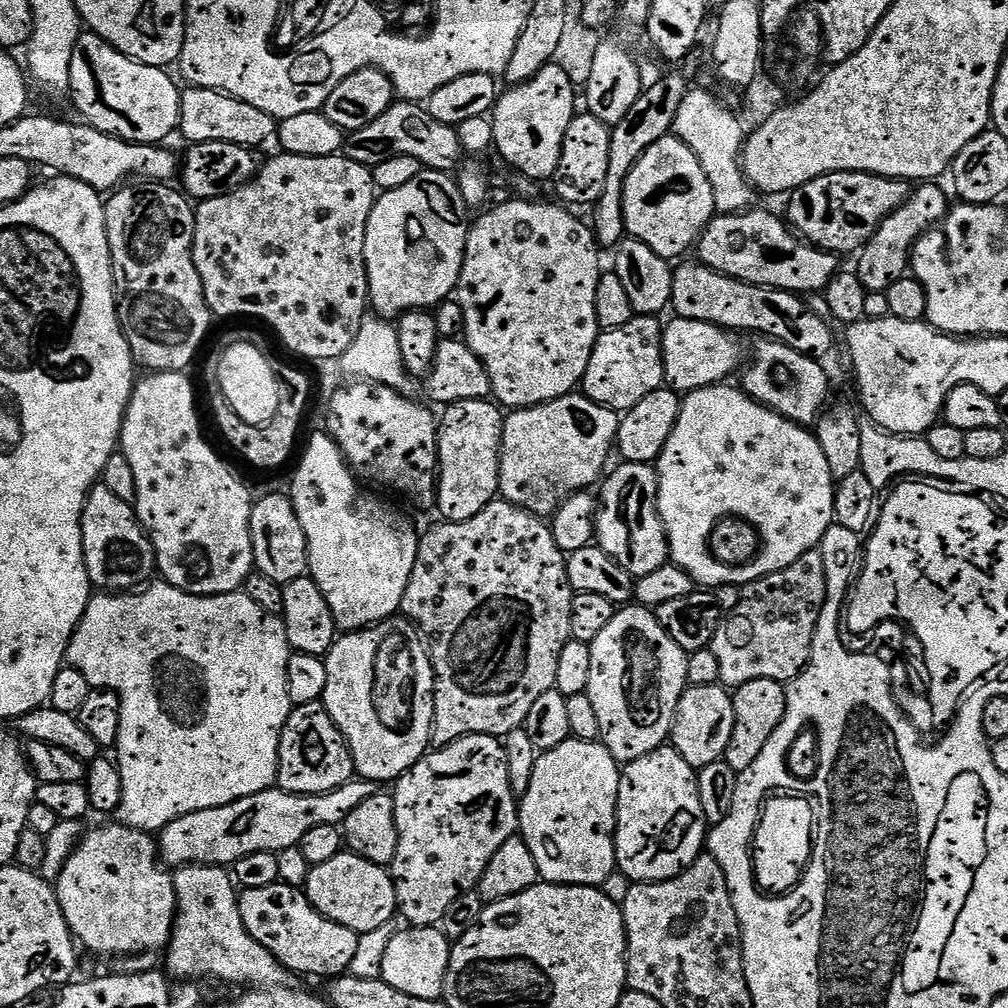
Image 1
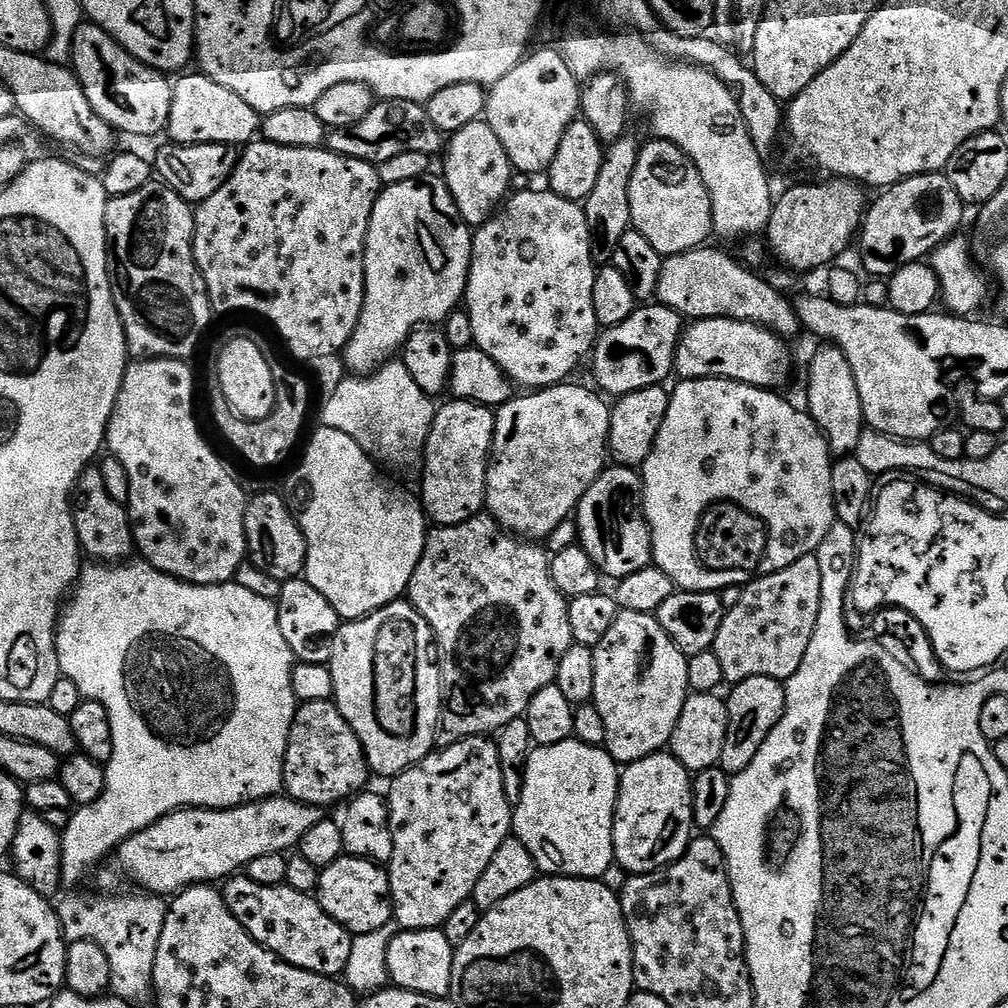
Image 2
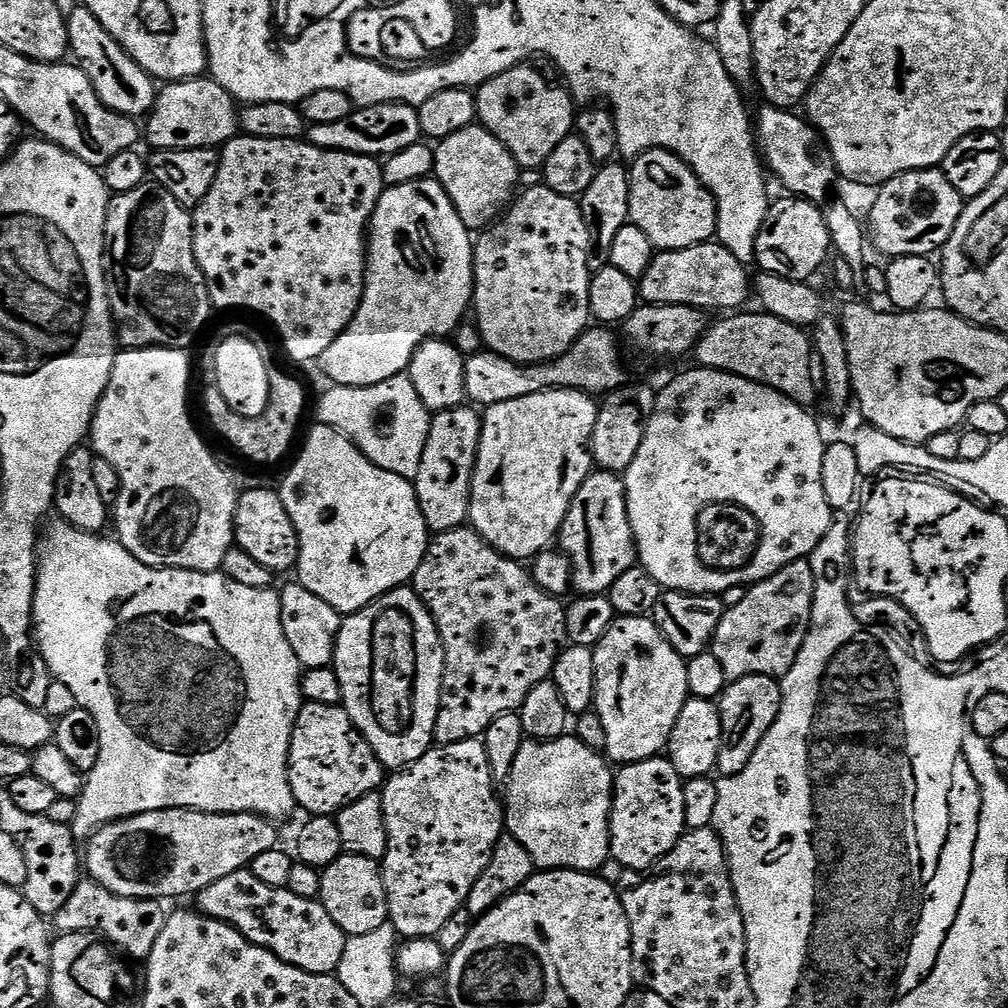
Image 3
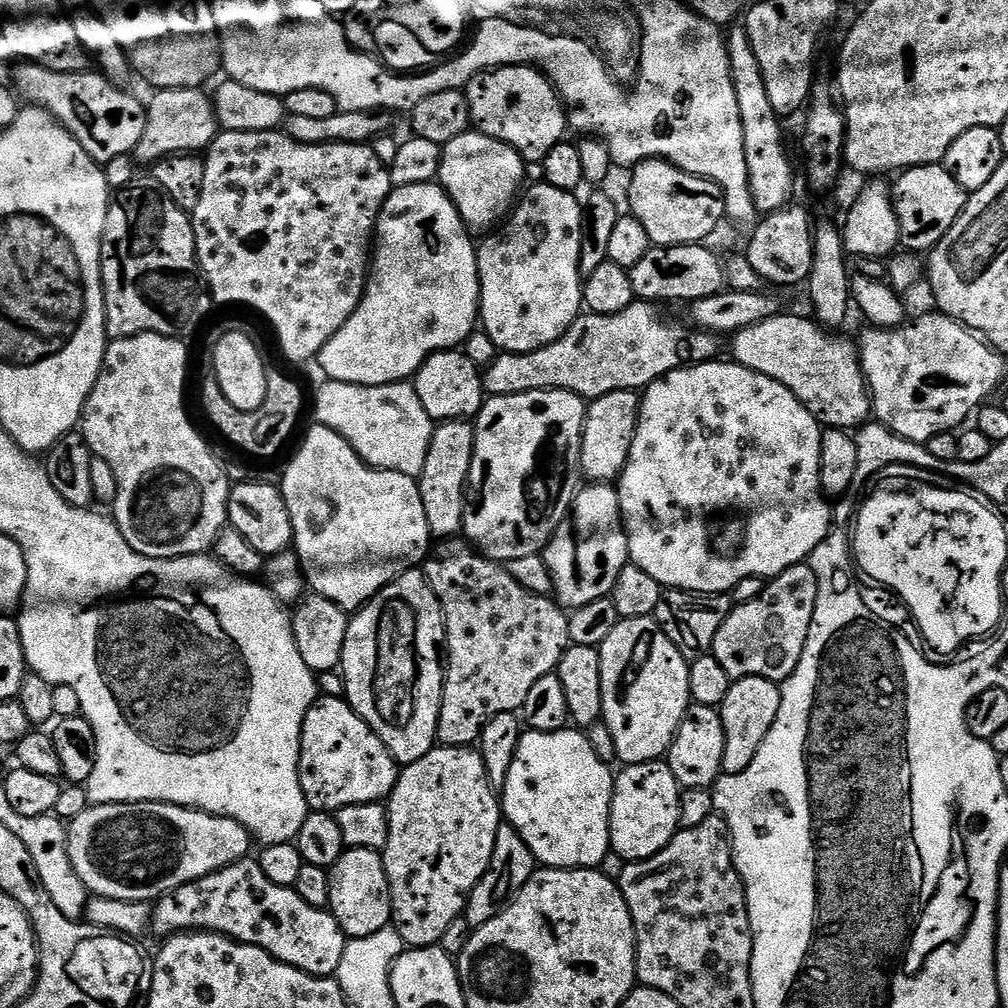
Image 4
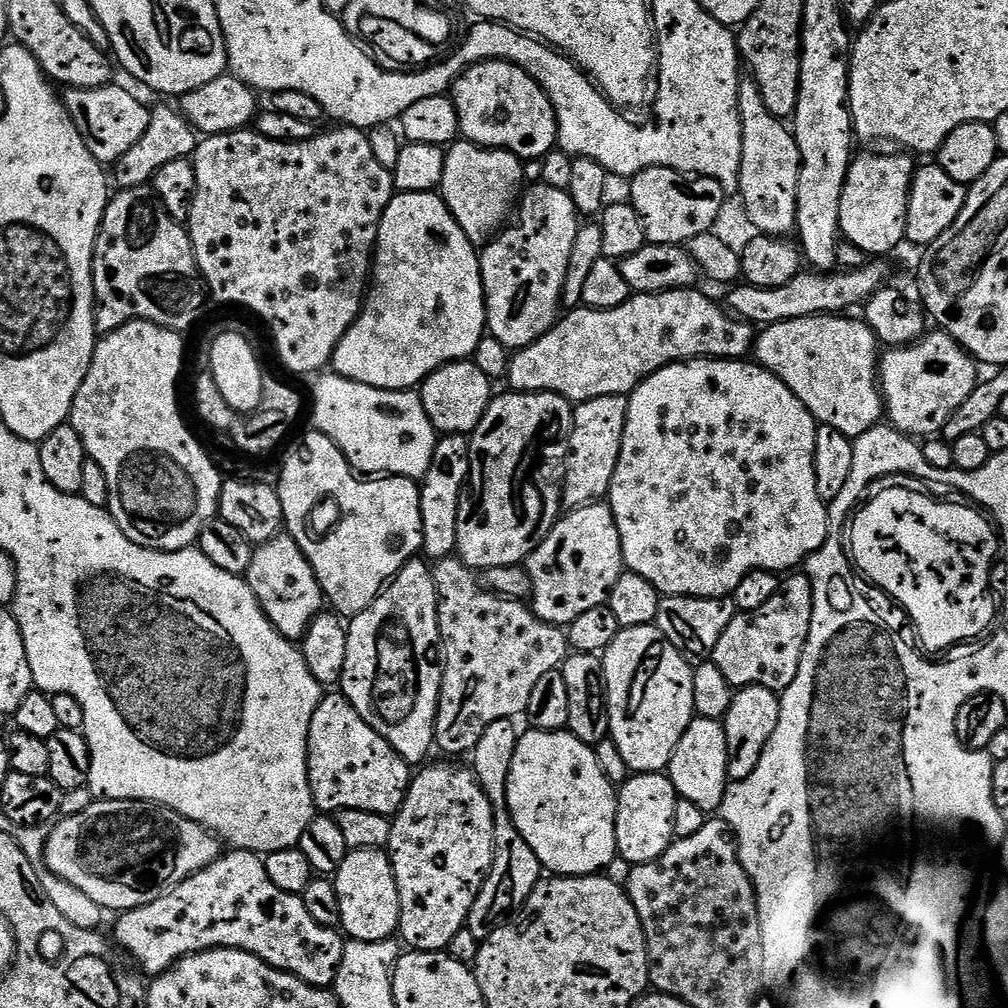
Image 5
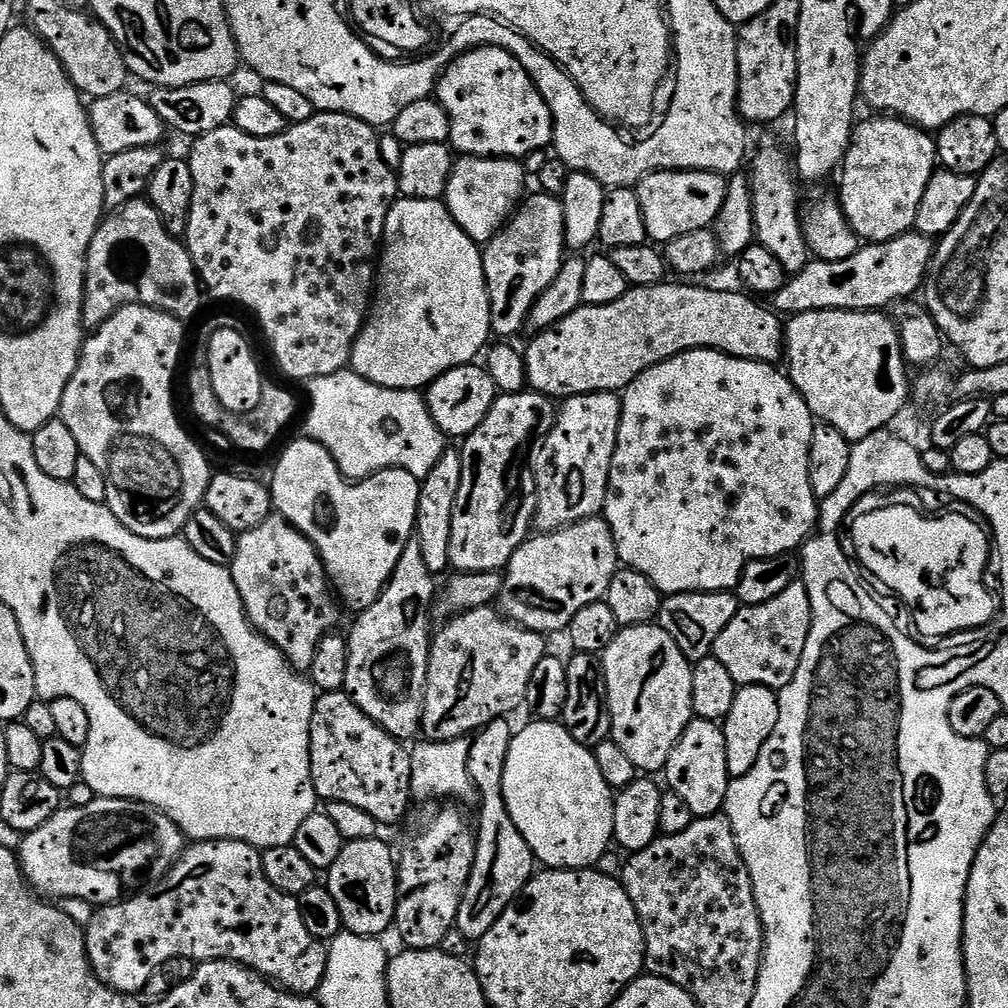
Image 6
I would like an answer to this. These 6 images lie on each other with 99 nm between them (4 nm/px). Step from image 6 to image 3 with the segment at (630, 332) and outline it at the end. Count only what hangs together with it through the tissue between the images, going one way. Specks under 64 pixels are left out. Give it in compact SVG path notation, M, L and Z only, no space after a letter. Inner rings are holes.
M604 326L589 327L566 354L544 364L519 364L487 350L469 356L464 362L468 400L476 406L487 406L498 402L514 402L514 398L526 398L530 394L549 392L551 388L572 388L575 392L586 392L593 398L614 392L617 388L624 387L626 377L624 364L620 361L622 344L617 333L615 336L612 332L615 331Z

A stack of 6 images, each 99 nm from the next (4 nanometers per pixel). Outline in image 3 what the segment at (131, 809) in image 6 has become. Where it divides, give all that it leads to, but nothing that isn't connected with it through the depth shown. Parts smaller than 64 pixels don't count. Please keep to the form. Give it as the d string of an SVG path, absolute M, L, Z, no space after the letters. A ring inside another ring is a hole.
M167 808L157 812L143 812L137 816L128 816L124 820L115 820L106 826L102 826L95 834L88 837L86 847L88 853L83 853L82 860L86 865L87 875L97 883L101 884L106 890L110 890L114 895L125 896L128 899L152 899L161 902L168 902L171 896L195 897L196 893L201 892L210 882L218 882L218 878L226 878L226 874L243 872L258 858L258 854L266 854L266 850L277 847L276 840L277 825L266 819L264 816L255 816L249 812L197 812L194 808Z

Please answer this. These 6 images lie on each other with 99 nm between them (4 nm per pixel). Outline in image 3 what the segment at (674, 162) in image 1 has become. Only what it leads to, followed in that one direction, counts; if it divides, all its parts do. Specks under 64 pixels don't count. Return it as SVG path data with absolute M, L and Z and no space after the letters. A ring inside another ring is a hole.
M653 148L635 157L630 164L630 202L628 219L646 238L650 238L653 249L669 252L682 250L695 244L707 244L716 235L716 199L708 187L692 173L692 168L685 160L680 160L674 153L662 148Z

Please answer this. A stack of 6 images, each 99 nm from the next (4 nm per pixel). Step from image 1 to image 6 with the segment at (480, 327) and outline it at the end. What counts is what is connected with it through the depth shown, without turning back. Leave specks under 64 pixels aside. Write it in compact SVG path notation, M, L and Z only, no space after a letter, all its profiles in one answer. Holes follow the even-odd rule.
M535 195L528 196L515 209L511 219L482 252L492 311L492 330L500 338L512 338L520 327L523 329L527 325L534 302L538 302L542 290L558 278L566 259L564 205L557 197Z

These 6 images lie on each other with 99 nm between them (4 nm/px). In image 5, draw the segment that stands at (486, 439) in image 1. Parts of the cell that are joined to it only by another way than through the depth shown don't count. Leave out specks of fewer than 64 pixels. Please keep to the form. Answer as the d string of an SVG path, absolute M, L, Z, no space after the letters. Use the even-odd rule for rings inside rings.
M444 434L437 439L430 470L426 470L420 484L420 509L422 510L422 552L429 561L445 560L453 555L458 542L458 510L460 498L470 474L469 437L464 434Z

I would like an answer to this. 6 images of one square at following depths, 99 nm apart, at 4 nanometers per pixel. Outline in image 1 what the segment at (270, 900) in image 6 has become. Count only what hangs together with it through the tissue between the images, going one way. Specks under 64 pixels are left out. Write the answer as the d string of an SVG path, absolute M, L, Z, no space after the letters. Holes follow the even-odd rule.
M277 882L258 890L243 889L239 897L246 930L259 944L266 946L266 950L270 950L270 954L274 954L274 958L278 958L280 965L289 972L301 977L335 978L351 969L361 933L328 920L308 901L301 889Z

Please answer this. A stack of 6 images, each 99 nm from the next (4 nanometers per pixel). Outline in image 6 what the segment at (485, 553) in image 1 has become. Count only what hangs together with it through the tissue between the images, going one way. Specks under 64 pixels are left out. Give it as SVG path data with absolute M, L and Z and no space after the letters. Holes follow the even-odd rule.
M492 606L461 612L449 620L452 621L441 632L435 633L432 653L428 659L426 694L420 726L423 735L433 742L453 740L459 736L468 738L487 727L492 720L511 717L511 712L524 704L530 677L538 667L538 662L542 662L542 658L549 651L548 644L544 641L547 639L541 633L507 620Z

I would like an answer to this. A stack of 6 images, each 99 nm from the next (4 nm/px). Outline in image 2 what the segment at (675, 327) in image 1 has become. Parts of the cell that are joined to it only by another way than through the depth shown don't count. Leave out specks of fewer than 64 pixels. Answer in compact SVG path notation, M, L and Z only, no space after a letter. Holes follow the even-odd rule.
M710 318L694 320L685 327L676 347L675 375L680 380L722 378L755 388L783 389L792 372L792 352L784 337L752 320Z

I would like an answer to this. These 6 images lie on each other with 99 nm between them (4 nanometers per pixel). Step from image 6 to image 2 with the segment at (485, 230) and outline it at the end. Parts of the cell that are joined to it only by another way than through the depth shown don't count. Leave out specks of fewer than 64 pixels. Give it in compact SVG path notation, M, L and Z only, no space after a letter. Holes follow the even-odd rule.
M481 118L451 135L442 159L442 178L447 182L461 218L469 227L480 227L496 214L510 192L514 169L502 142L498 141L498 136L491 130L488 122Z

